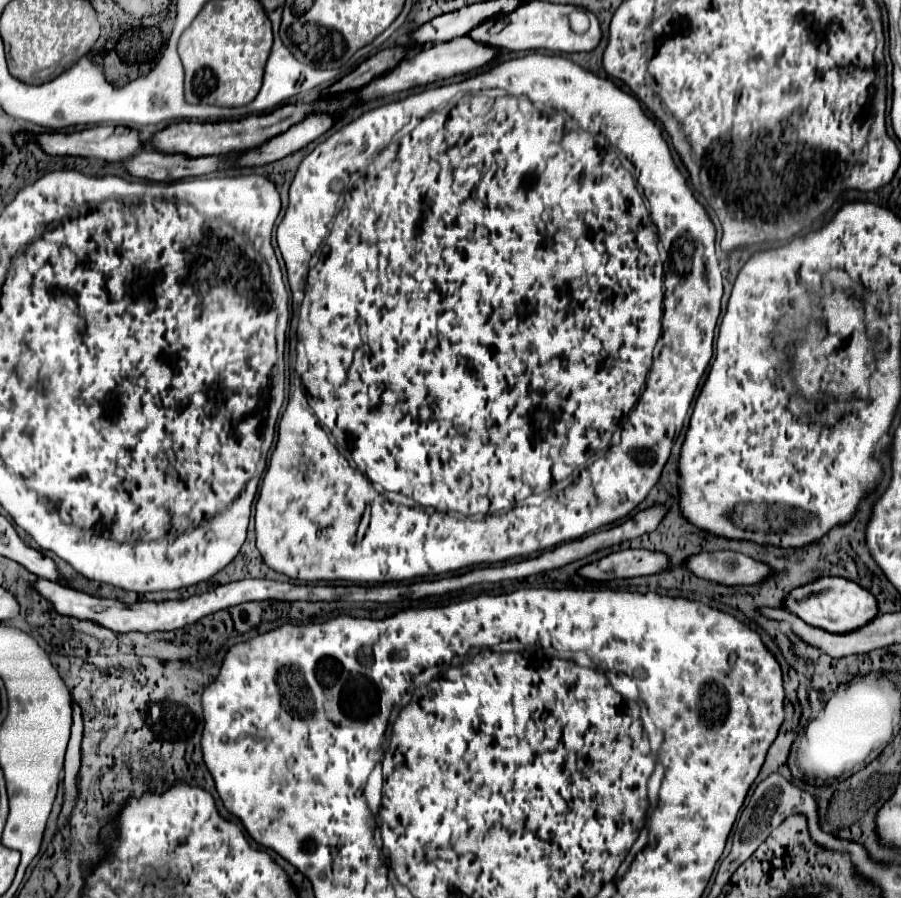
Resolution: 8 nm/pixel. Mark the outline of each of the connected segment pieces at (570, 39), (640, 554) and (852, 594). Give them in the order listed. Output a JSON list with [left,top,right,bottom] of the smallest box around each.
[[469,1,601,53],[581,549,669,581],[785,577,879,633]]

